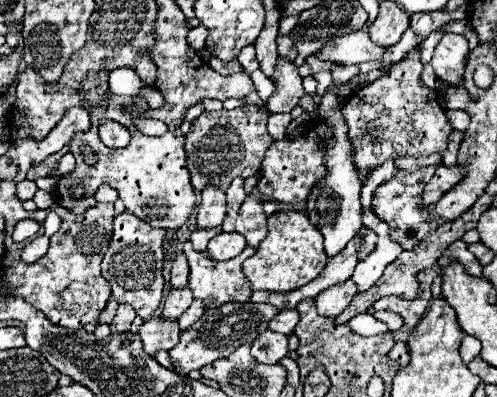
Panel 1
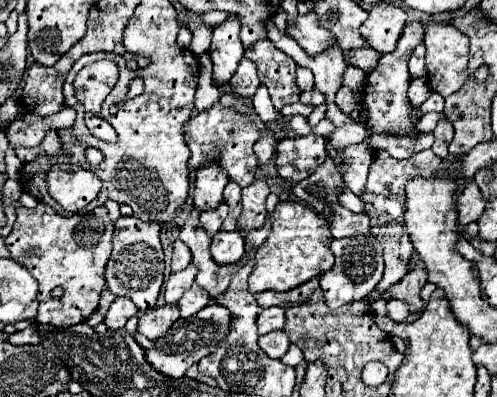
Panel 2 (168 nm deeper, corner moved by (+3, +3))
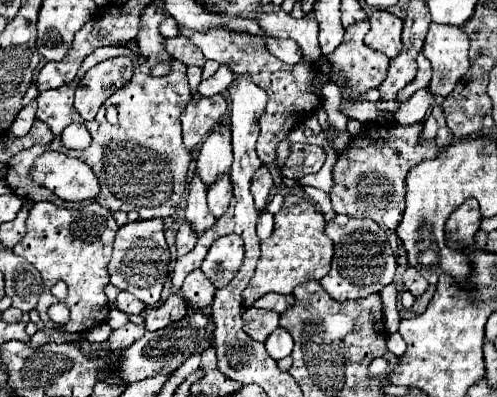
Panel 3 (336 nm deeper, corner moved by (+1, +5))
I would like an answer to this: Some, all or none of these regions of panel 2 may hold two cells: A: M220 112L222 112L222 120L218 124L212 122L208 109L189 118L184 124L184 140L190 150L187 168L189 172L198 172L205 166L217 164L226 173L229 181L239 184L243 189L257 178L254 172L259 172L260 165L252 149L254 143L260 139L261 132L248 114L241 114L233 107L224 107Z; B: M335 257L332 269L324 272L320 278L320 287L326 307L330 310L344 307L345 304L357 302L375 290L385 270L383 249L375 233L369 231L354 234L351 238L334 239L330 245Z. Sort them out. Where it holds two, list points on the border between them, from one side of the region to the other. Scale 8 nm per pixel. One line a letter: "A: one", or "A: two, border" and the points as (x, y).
A: one
B: one

